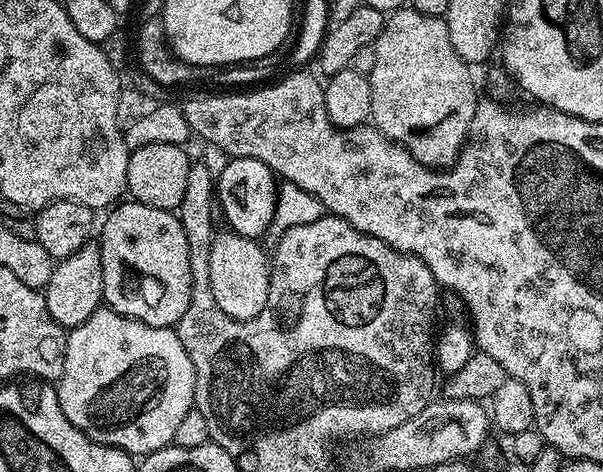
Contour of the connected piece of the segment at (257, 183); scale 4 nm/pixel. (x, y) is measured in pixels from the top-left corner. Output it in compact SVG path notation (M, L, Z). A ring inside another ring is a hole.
M231 157L221 172L216 176L216 202L219 215L224 215L224 220L231 231L253 238L263 237L263 232L273 227L275 218L276 196L278 189L278 177L276 173L266 166L266 162L258 162L258 158Z

